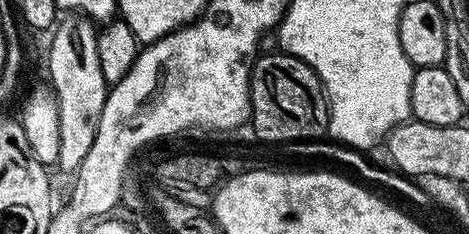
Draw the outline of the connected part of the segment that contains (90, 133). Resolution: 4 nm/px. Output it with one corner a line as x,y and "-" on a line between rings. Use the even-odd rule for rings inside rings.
64,16
56,24
50,37
51,46
47,49
47,73
51,76
49,85
55,94
57,111
61,119
61,155
57,169
71,175
78,169
85,155
89,155
89,147
93,147
93,139
101,123
101,111
105,111
109,86
105,75
101,75
101,63
97,56
99,34
96,22
90,17

